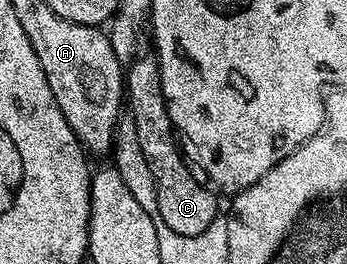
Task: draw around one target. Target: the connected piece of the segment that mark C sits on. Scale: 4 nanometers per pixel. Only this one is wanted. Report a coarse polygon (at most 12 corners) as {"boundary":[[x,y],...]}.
{"boundary":[[158,62],[124,75],[129,124],[154,181],[156,213],[200,235],[219,198],[195,174],[166,110]]}

